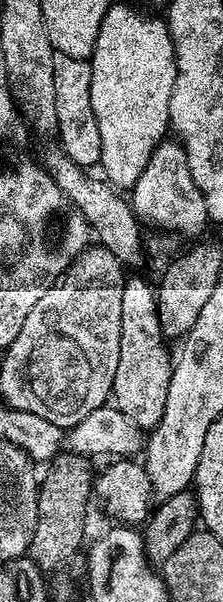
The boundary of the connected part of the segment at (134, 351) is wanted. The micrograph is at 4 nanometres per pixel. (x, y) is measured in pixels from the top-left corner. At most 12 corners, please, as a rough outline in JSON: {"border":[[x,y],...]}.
{"border":[[125,277],[112,404],[153,430],[172,352],[155,285]]}

